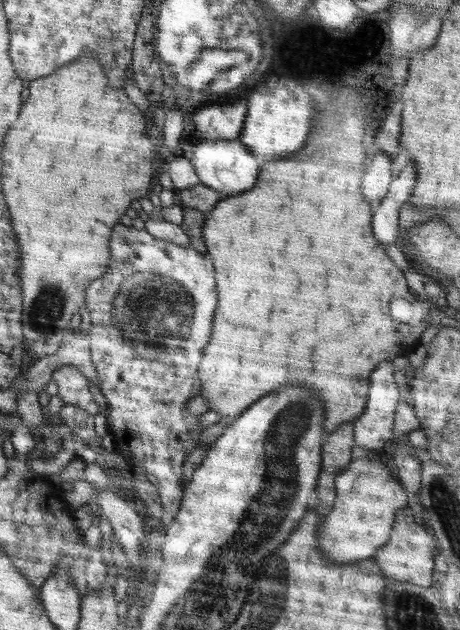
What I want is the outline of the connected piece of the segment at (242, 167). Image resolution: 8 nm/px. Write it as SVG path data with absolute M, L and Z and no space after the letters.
M239 139L204 141L193 147L191 162L196 171L196 176L206 187L210 187L222 193L222 197L242 193L246 189L252 189L256 183L256 177L260 173L260 165L254 159L254 155L246 149Z

